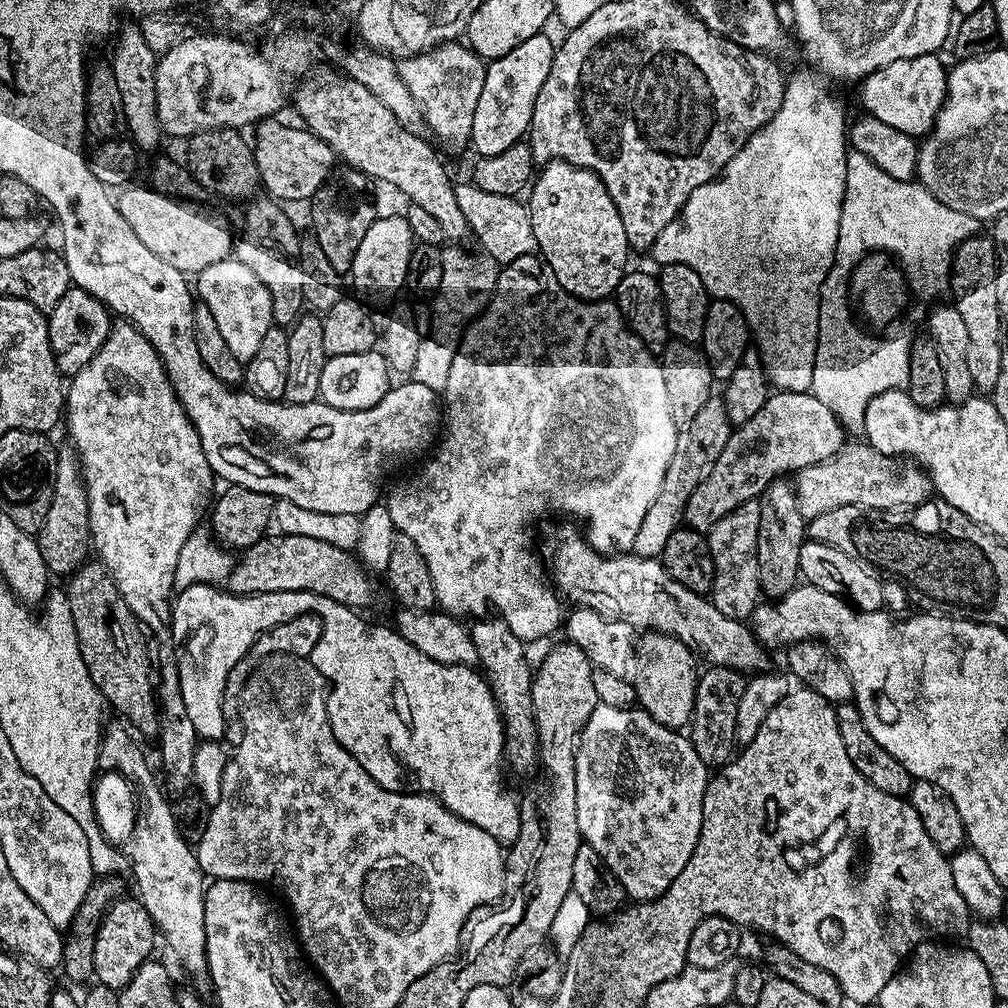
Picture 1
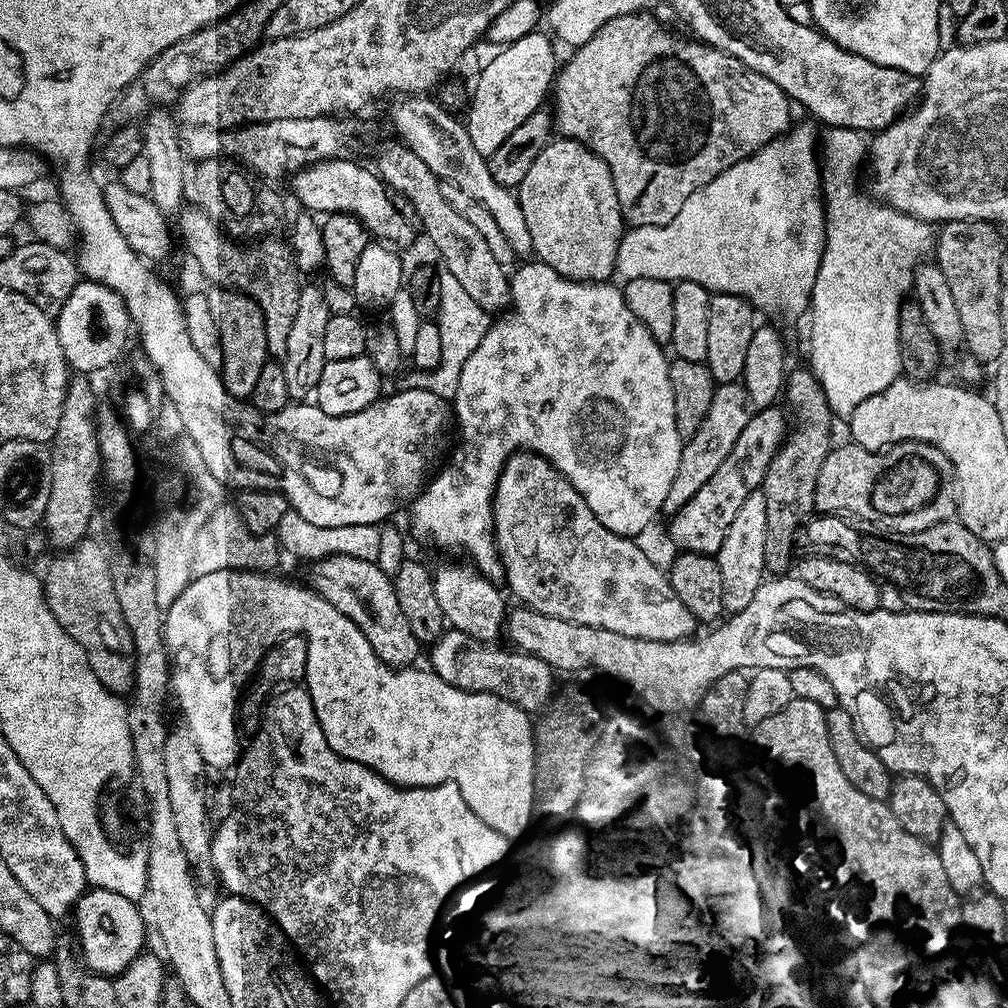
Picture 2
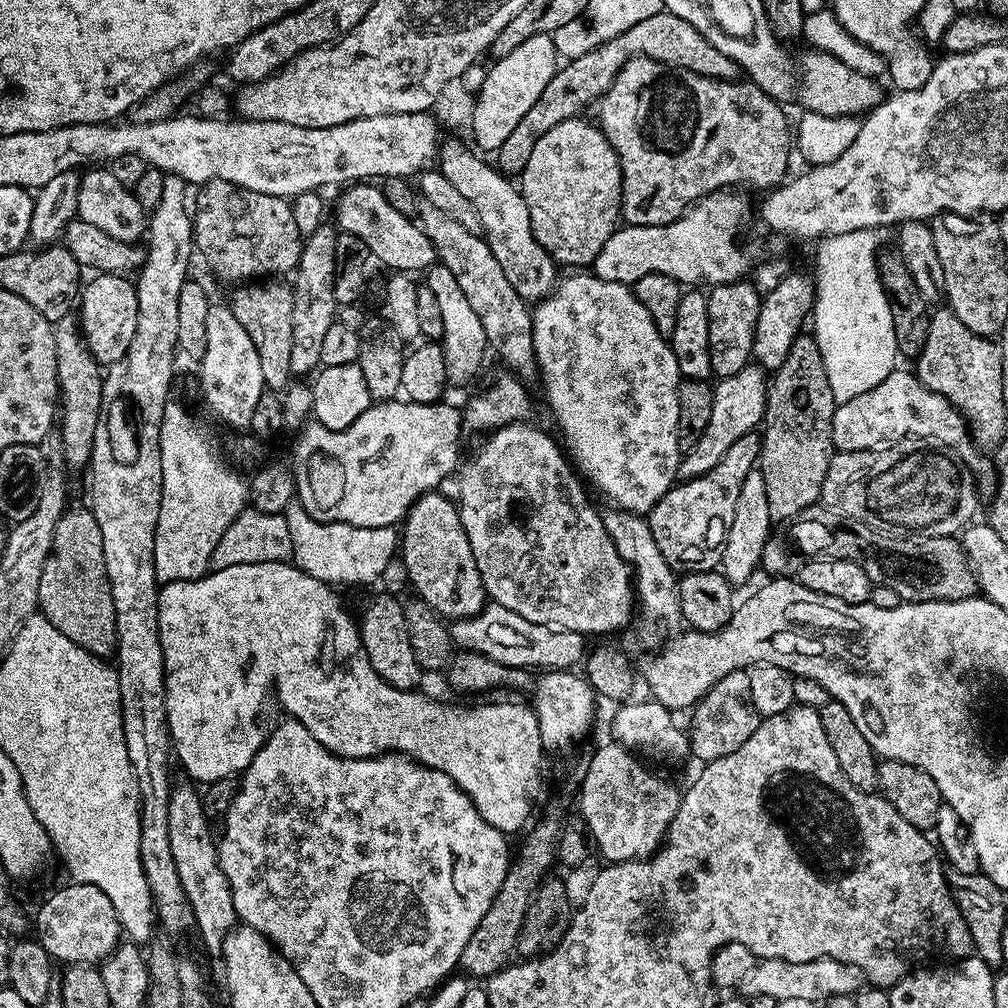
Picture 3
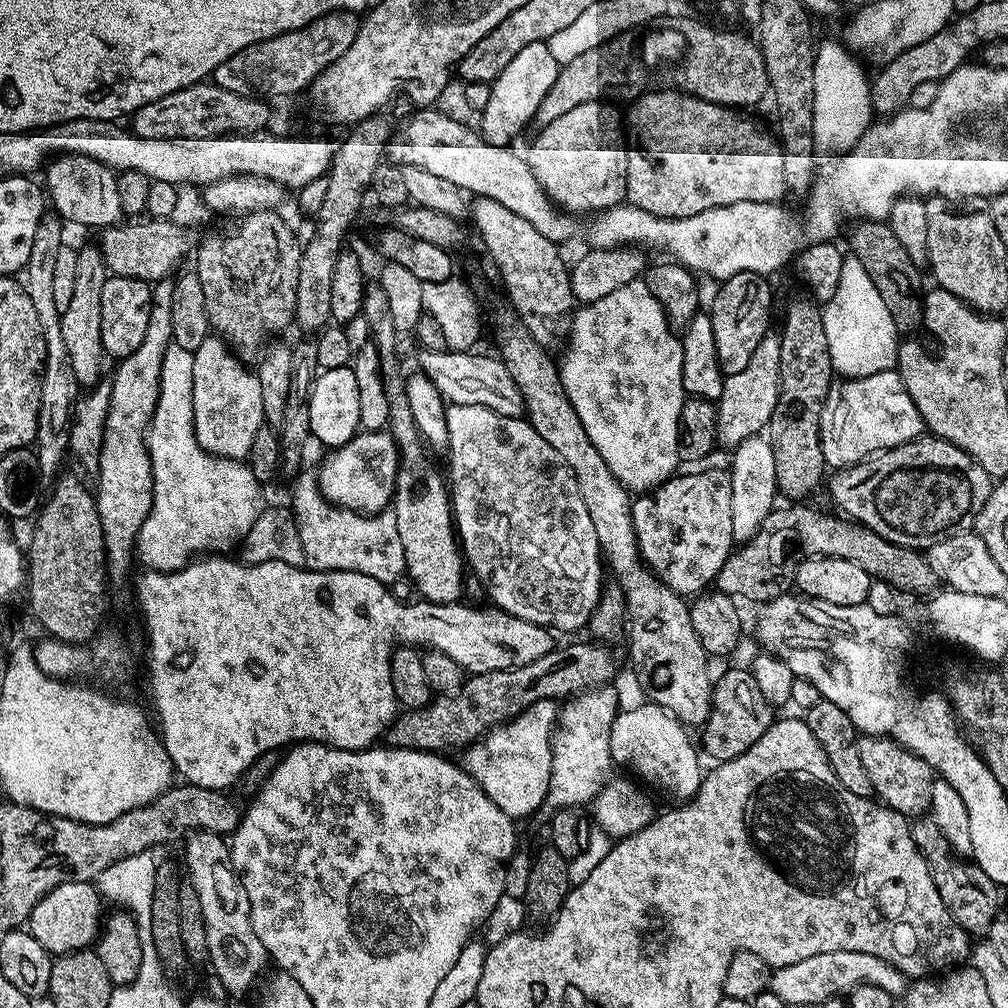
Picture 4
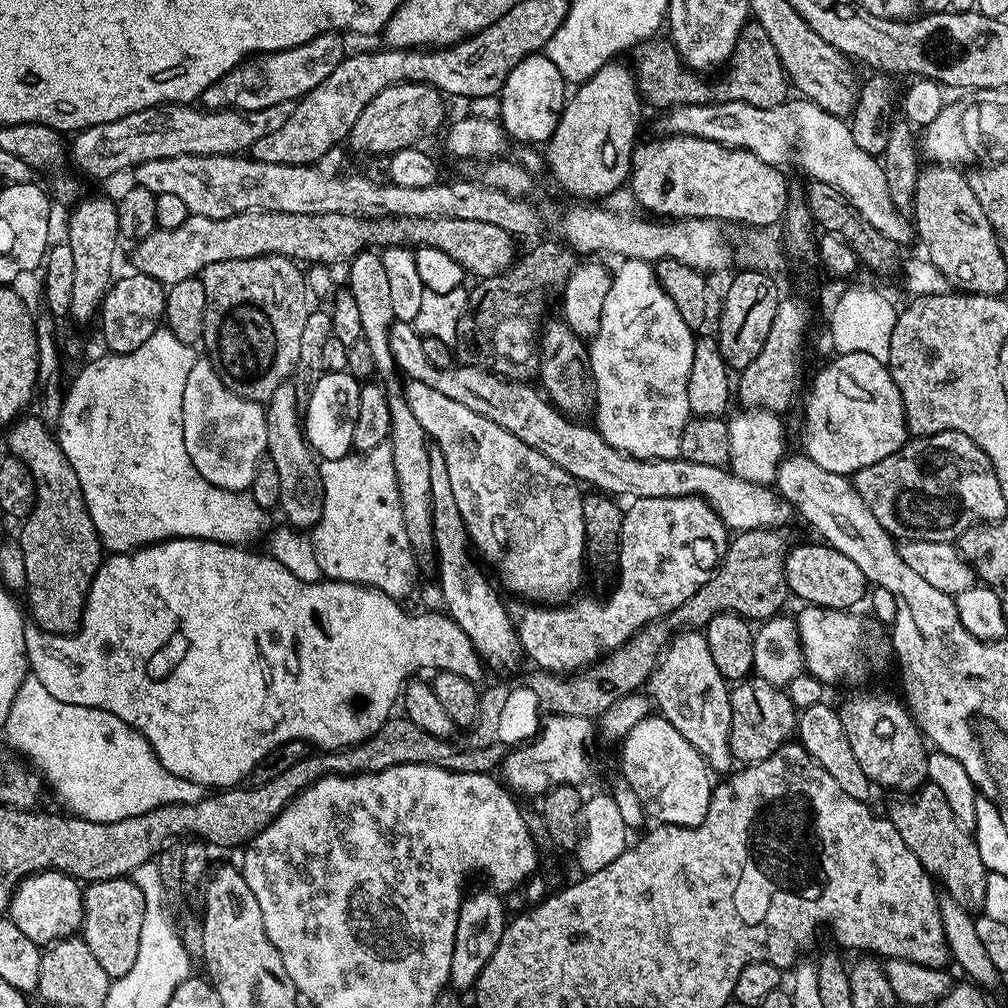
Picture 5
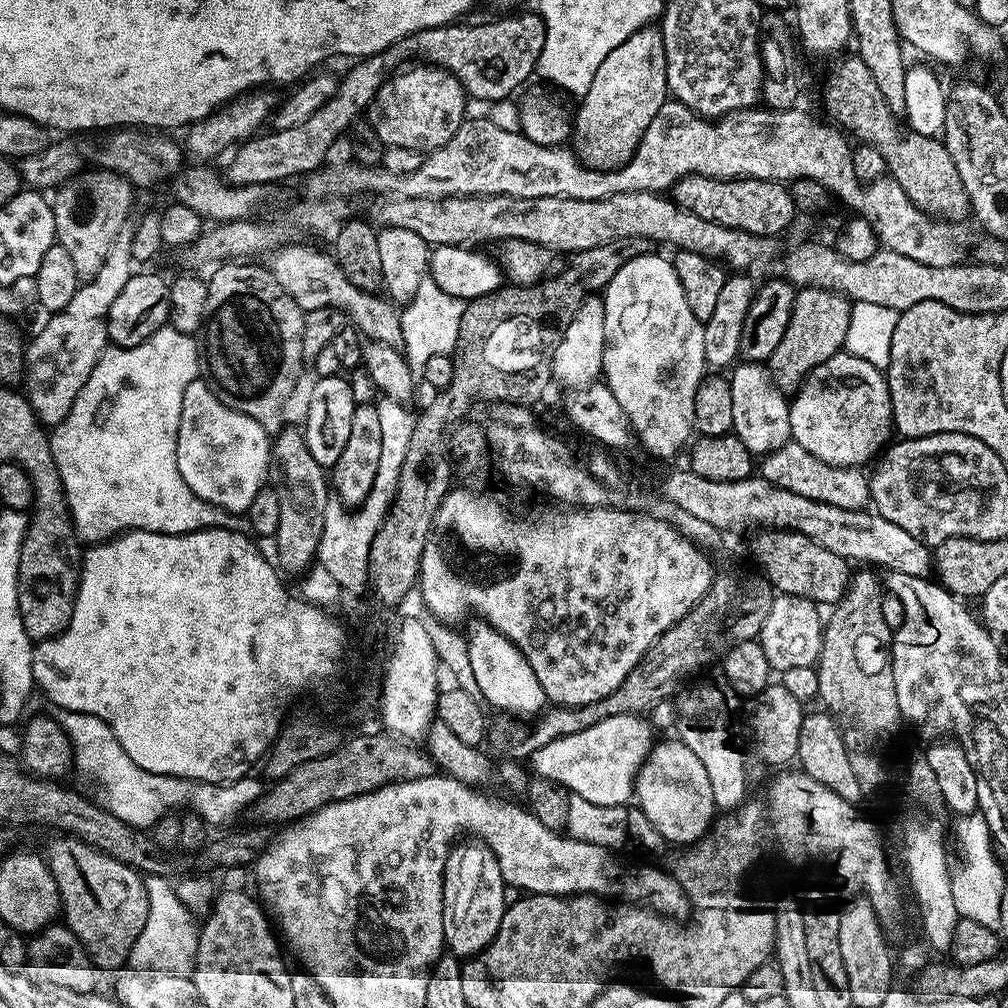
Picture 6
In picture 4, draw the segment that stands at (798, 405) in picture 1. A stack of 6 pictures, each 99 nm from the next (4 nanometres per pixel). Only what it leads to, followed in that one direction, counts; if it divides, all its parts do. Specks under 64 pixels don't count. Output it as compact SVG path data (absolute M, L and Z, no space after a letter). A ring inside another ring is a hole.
M727 471L680 475L637 495L632 502L632 517L645 564L670 590L688 598L705 591L715 581L734 551L730 526L732 482Z

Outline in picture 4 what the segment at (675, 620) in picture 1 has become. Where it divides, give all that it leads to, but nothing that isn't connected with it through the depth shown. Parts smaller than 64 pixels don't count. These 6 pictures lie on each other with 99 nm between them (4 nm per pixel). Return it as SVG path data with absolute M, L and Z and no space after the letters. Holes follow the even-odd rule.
M448 404L445 407L446 412L446 430L448 431L448 447L446 449L446 455L448 455L448 468L452 471L452 480L450 476L450 495L452 497L452 514L456 522L456 530L458 533L458 539L460 547L462 549L462 555L466 561L467 567L474 575L480 579L482 587L488 591L488 596L493 605L499 608L502 612L509 612L511 616L517 616L522 618L526 622L534 622L535 624L541 624L542 627L549 630L555 630L560 632L576 632L587 625L588 620L591 618L592 611L598 606L598 600L600 592L603 590L606 583L606 564L602 559L602 553L600 551L600 543L598 542L598 534L594 534L594 522L590 522L590 513L586 511L586 505L582 503L582 494L578 494L578 482L572 476L572 471L566 466L566 462L562 462L562 458L558 458L558 450L554 450L554 446L550 446L546 443L546 438L542 438L542 434L538 434L538 430L534 430L534 426L528 423L527 419L518 416L499 416L494 410L486 410L486 406L462 406L461 404Z

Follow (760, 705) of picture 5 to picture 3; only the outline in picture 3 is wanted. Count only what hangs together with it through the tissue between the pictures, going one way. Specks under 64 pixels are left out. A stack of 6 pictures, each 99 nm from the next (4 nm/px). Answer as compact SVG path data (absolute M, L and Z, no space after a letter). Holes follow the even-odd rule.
M741 670L726 674L698 703L691 709L692 732L690 728L690 752L700 762L726 758L726 754L734 754L754 730L758 730L761 722L759 710L754 706L754 698L750 698L750 678L747 671Z

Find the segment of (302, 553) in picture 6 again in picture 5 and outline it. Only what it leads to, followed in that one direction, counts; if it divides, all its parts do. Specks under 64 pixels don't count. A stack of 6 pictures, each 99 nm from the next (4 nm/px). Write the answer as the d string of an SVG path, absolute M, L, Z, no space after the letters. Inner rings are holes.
M286 382L270 394L266 401L266 442L267 459L274 462L274 470L278 470L280 491L279 511L284 511L283 518L297 530L311 530L320 520L320 505L322 503L322 472L316 469L317 457L308 446L304 434L298 399L295 398L295 386Z

